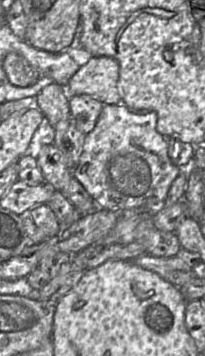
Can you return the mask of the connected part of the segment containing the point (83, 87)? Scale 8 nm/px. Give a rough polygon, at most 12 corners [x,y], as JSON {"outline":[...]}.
{"outline":[[85,56],[65,87],[104,105],[121,103],[119,63]]}

